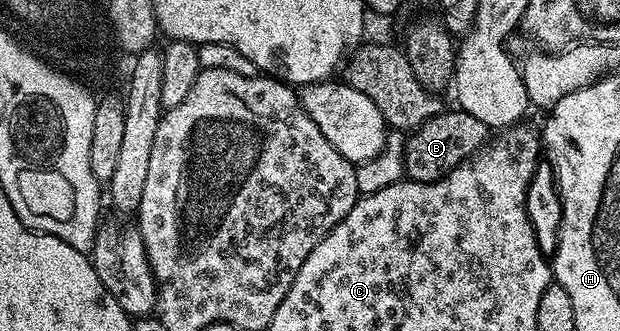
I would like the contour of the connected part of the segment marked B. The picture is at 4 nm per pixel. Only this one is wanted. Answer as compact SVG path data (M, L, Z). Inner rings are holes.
M459 109L441 110L439 115L415 128L404 144L404 170L407 178L414 183L433 183L448 175L459 163L464 163L476 154L490 139L490 129L470 117L470 113Z

